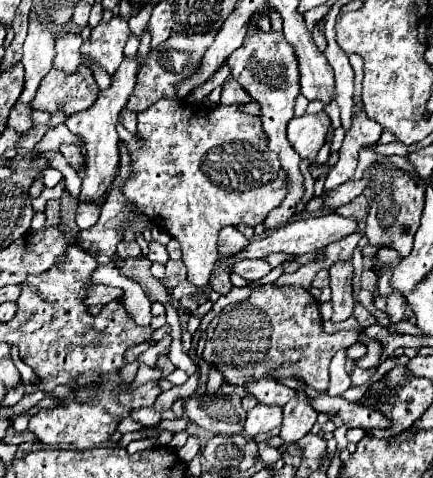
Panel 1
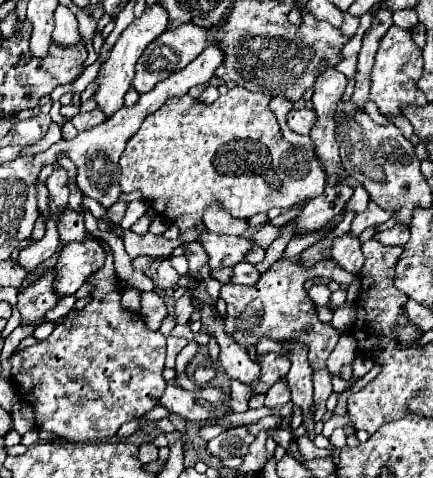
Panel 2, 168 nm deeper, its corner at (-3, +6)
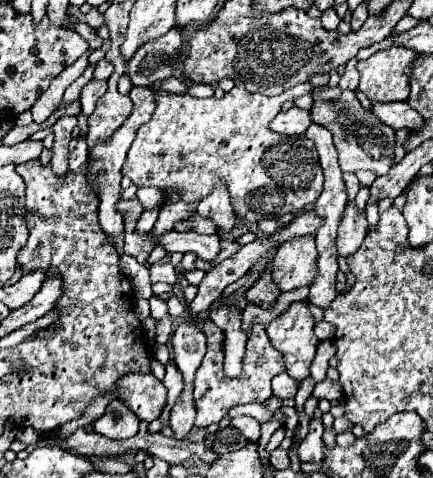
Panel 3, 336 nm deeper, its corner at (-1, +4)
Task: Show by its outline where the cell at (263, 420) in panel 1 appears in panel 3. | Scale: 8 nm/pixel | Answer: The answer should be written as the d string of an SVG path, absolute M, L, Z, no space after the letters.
M284 371L272 379L272 391L280 399L292 399L298 391L298 381L292 379L290 375L286 375L286 371Z

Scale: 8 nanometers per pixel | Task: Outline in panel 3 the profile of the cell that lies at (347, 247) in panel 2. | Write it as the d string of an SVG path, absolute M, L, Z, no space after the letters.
M348 201L340 227L338 227L338 255L340 257L348 257L350 253L358 251L360 243L364 241L364 235L368 231L368 221L366 221L366 213L358 211L354 201Z

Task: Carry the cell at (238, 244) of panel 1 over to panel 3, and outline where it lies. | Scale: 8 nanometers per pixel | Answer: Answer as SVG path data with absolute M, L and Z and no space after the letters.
M224 183L216 185L212 189L210 195L206 195L200 203L198 203L198 215L208 217L216 223L220 233L228 233L232 231L234 223L236 223L236 213L230 205L230 195Z

